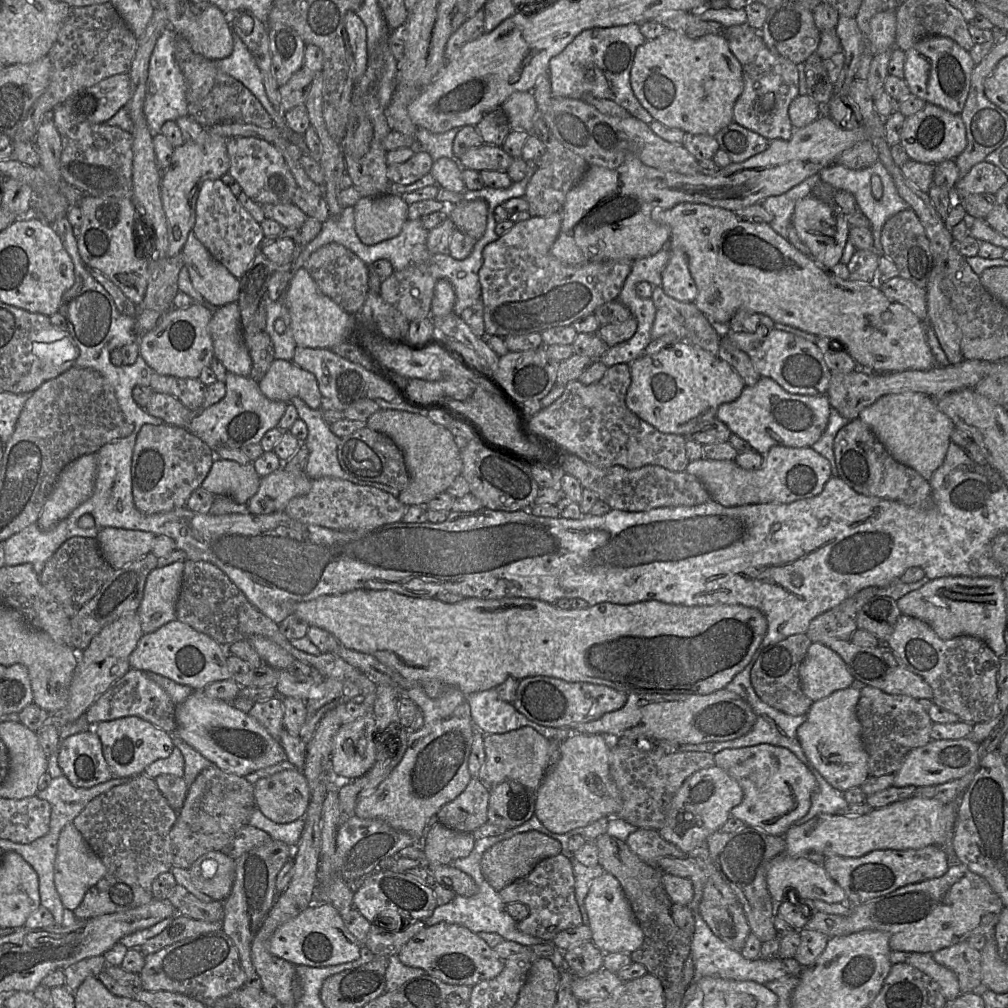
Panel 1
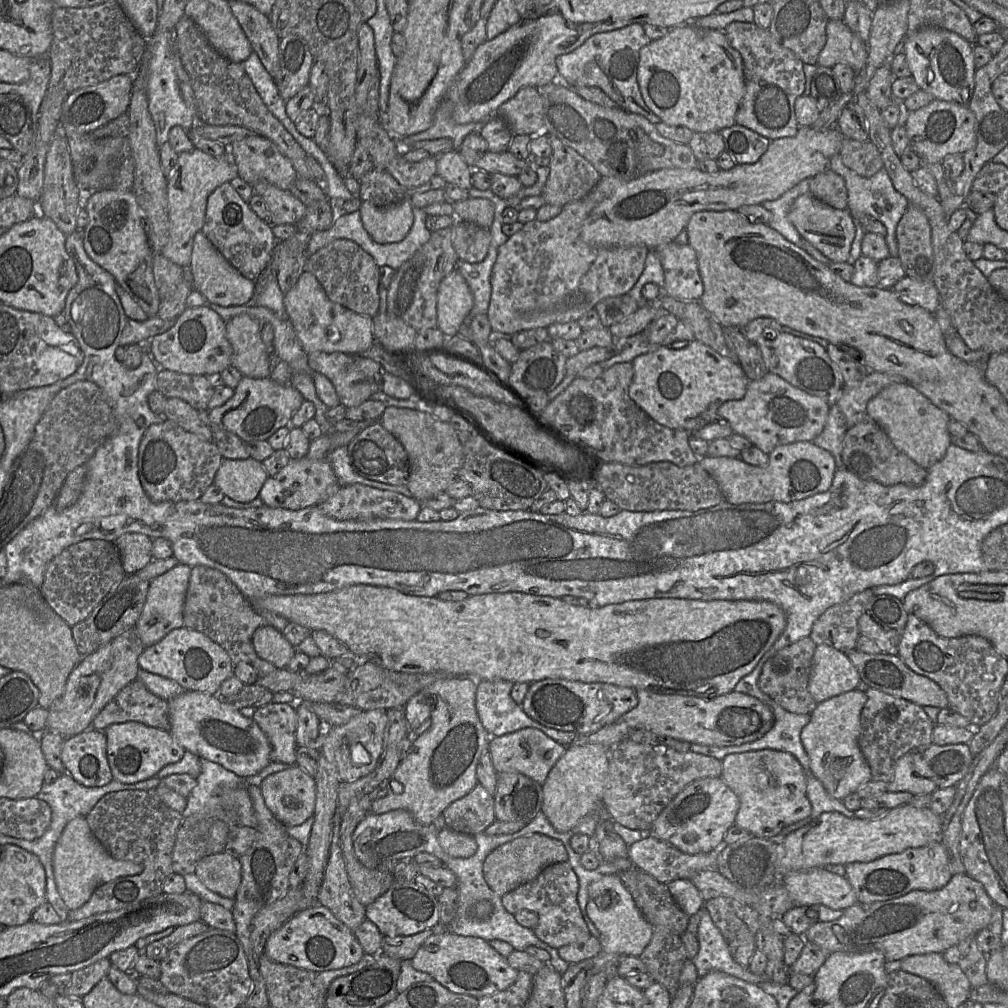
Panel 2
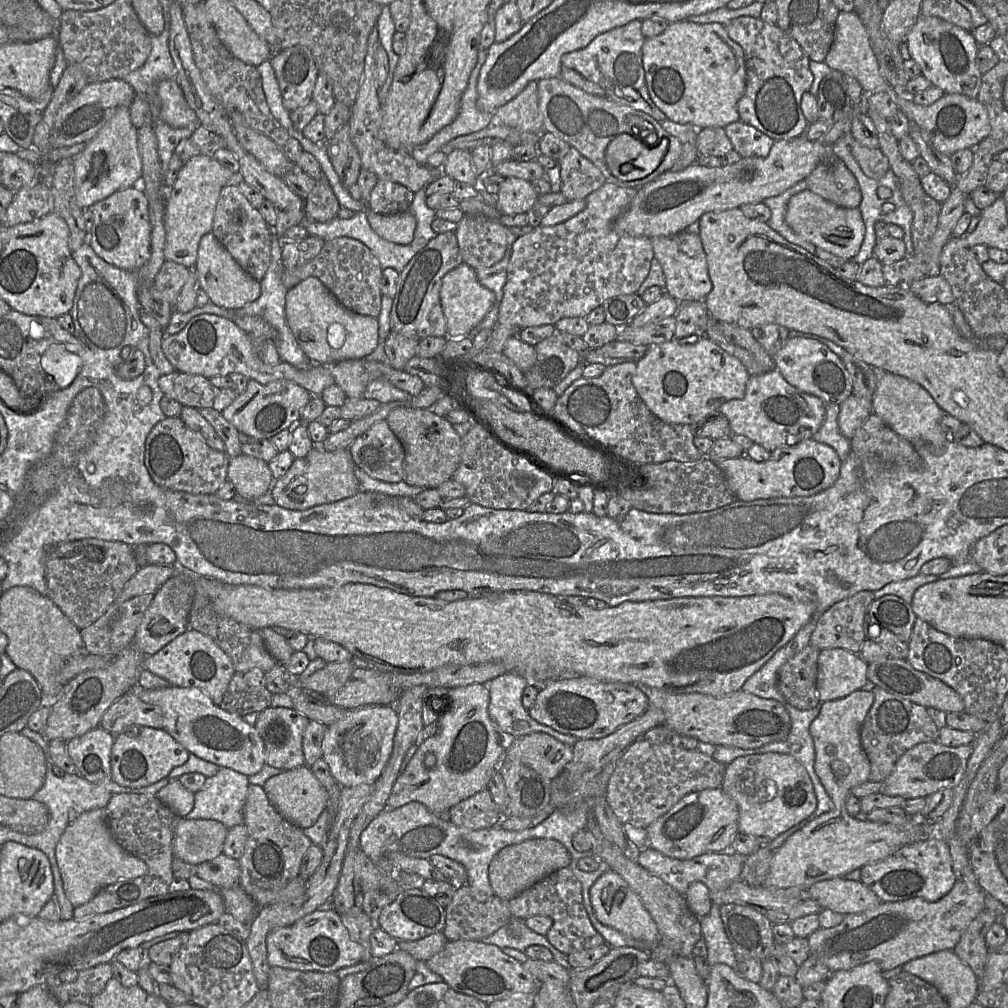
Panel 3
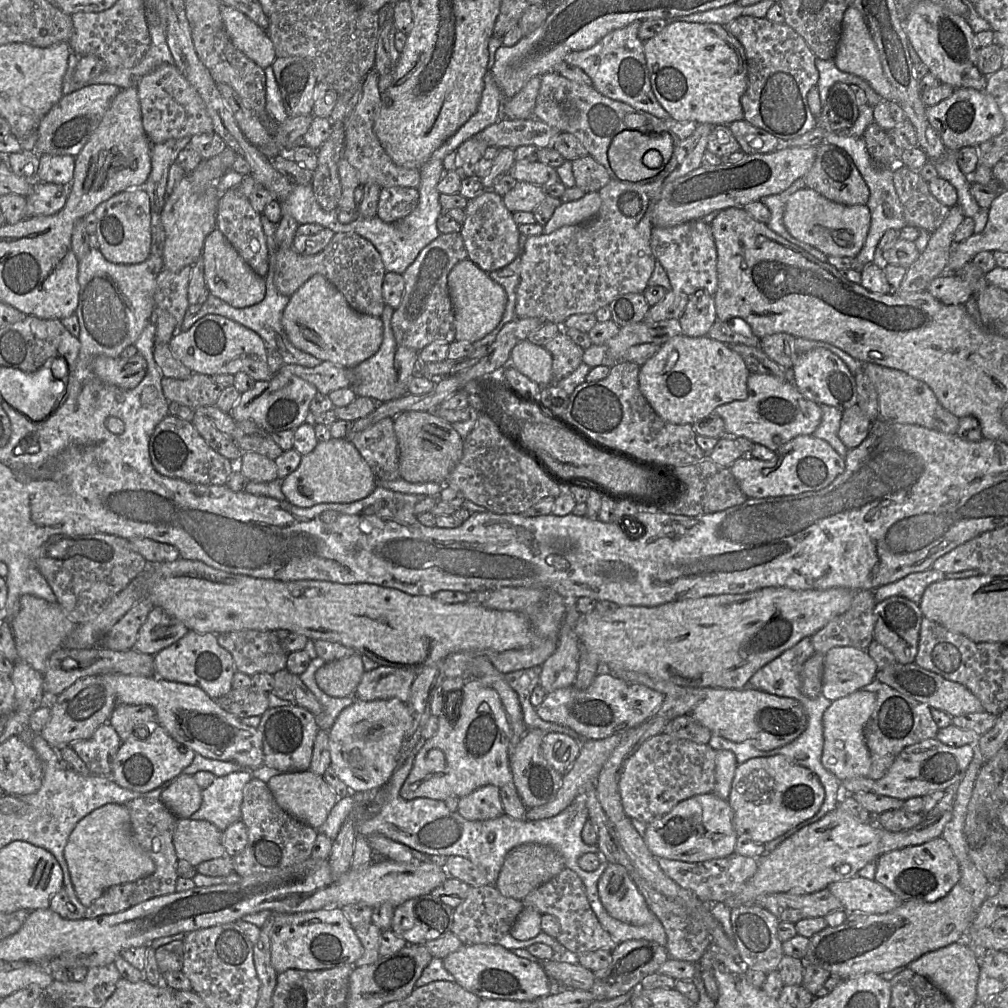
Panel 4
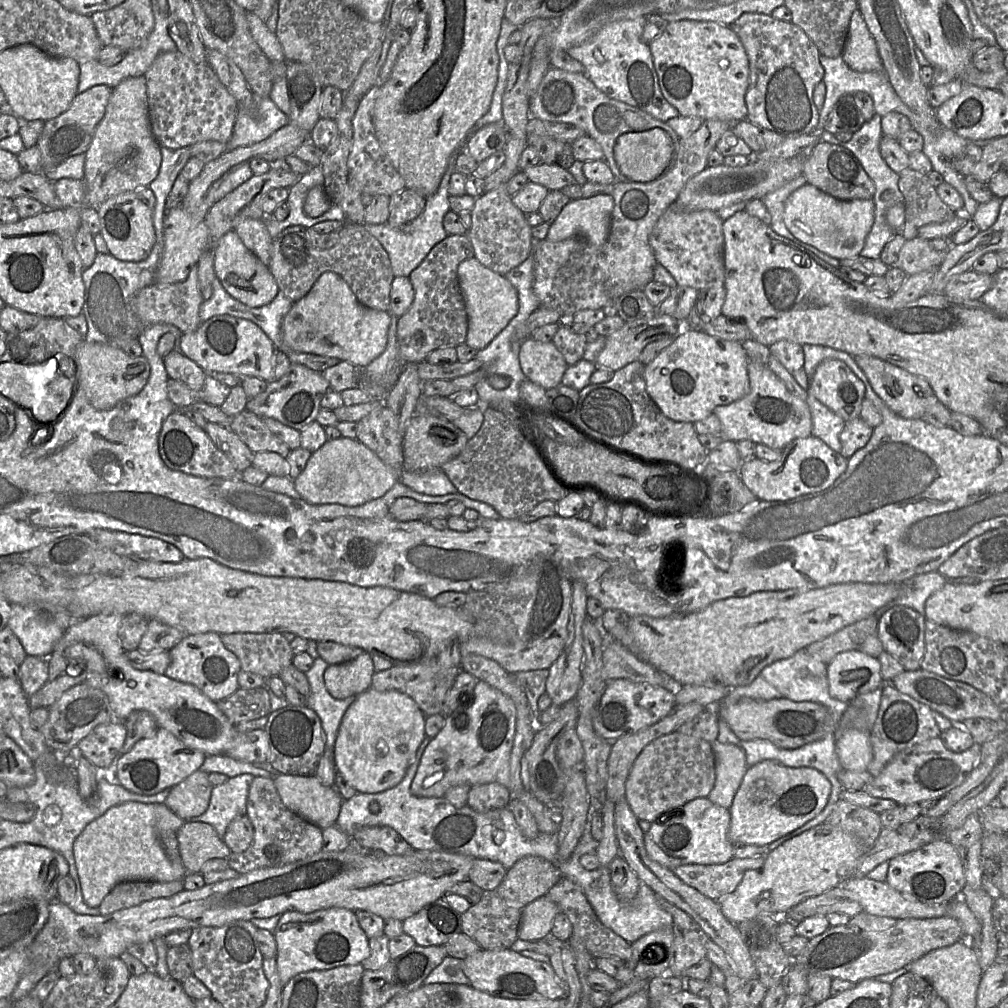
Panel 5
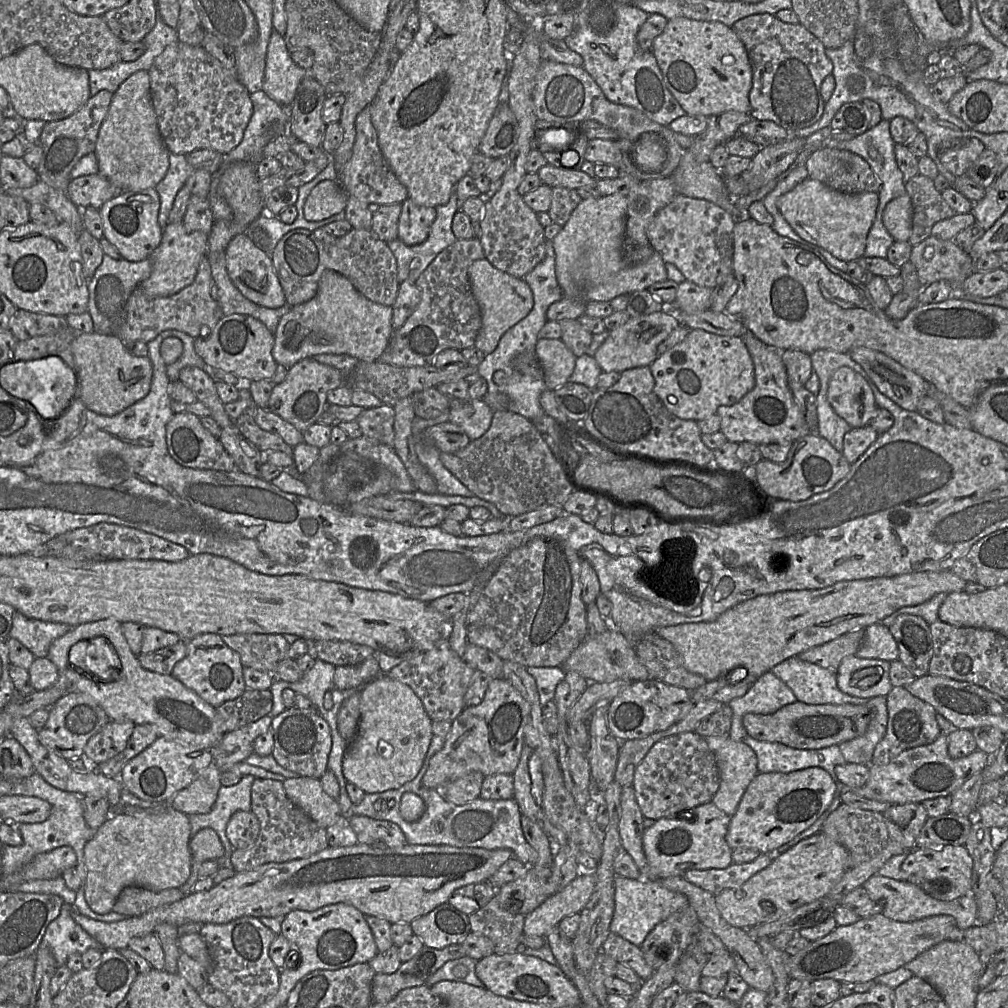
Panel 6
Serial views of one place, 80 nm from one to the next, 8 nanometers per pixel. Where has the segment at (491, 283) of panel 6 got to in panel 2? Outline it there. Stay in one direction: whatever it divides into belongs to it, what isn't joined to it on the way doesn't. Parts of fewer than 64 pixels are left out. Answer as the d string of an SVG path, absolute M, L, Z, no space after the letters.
M452 270L440 282L437 291L437 327L446 337L458 335L474 305L472 292L457 270Z

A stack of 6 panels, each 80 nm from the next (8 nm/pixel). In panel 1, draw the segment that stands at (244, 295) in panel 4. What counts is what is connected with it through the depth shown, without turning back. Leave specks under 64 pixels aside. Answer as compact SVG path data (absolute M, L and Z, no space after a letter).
M193 231L188 235L182 255L193 287L206 301L217 307L238 301L240 278L216 260Z

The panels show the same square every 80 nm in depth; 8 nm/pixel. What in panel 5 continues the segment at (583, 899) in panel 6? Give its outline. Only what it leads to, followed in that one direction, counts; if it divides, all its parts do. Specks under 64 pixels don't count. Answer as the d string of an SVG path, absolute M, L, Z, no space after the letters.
M546 896L524 906L518 928L518 938L525 941L544 939L551 934L553 921L560 913L556 903Z

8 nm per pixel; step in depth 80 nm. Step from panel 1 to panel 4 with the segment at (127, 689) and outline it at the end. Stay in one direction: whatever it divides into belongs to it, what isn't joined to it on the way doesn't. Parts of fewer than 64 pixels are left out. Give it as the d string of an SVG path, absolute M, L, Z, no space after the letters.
M118 703L113 709L108 723L116 730L122 742L131 736L145 738L154 725L159 725L155 710L149 705L129 705Z

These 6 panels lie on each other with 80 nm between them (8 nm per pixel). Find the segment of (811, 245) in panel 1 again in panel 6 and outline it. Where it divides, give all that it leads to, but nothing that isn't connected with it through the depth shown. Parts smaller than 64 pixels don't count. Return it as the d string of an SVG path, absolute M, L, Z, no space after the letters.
M809 177L776 201L781 215L802 239L845 262L857 261L863 256L878 204L878 192L842 193Z

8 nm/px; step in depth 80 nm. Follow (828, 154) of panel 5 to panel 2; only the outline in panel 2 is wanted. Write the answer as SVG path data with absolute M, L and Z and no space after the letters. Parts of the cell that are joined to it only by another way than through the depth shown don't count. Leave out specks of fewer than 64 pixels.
M829 168L810 179L813 196L835 209L848 208L848 193L842 176Z

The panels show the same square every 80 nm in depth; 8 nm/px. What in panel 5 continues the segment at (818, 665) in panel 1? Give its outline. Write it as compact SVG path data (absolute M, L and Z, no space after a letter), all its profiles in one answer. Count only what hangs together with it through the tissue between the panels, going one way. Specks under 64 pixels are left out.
M860 650L837 654L827 665L827 680L830 696L847 703L884 684L878 659Z

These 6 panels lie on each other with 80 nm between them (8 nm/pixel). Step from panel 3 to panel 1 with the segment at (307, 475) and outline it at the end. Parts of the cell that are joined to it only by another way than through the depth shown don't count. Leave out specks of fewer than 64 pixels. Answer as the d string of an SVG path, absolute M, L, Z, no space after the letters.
M280 467L261 478L256 494L246 503L251 514L270 514L284 511L287 504L296 497L307 494L312 479L304 471L288 472Z

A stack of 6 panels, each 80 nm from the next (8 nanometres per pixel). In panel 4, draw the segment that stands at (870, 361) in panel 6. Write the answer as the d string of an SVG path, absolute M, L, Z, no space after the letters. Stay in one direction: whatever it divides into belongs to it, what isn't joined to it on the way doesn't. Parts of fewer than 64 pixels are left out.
M862 363L862 370L874 385L879 403L879 417L888 423L913 424L935 428L935 412L939 402L932 389L924 382L900 370L874 363Z

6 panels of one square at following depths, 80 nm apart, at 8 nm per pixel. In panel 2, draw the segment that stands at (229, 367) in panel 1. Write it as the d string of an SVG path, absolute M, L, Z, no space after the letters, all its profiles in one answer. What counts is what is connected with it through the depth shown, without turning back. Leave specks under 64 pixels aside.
M246 314L235 316L226 323L226 336L233 348L232 367L243 377L269 378L275 357L269 357L258 320Z

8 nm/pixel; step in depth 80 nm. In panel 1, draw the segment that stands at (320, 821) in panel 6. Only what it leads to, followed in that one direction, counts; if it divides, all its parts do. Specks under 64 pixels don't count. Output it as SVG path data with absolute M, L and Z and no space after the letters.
M288 769L253 784L255 807L268 819L286 824L304 818L310 803L310 787L299 769Z

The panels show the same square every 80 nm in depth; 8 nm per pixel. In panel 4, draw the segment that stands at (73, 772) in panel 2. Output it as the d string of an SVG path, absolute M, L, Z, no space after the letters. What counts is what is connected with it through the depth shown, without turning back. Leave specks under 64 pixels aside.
M105 723L87 739L78 740L70 746L84 761L92 775L111 776L114 758L122 744L116 730Z

